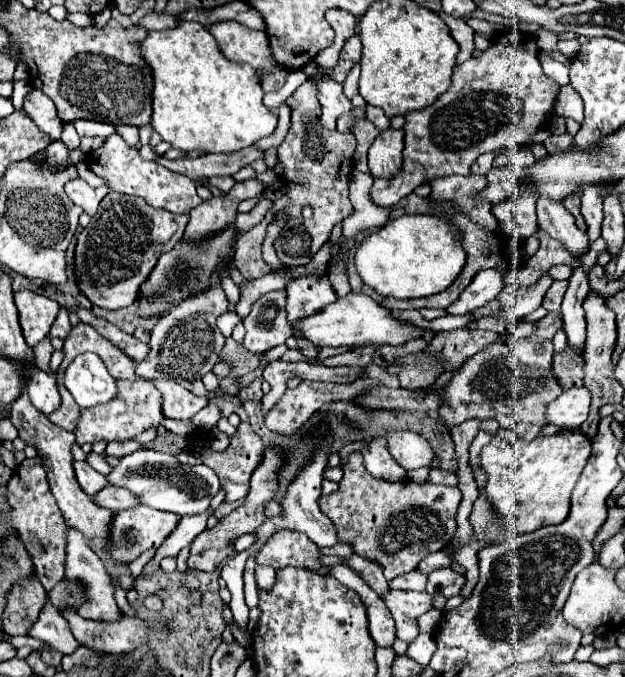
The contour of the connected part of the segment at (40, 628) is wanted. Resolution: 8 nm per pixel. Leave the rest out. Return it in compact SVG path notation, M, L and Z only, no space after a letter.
M50 599L46 601L46 605L40 613L40 619L32 625L28 635L48 643L52 649L56 649L64 655L72 653L78 647L78 641L72 637L70 627L66 625L66 619L62 619L62 615L58 613L58 609L52 605Z

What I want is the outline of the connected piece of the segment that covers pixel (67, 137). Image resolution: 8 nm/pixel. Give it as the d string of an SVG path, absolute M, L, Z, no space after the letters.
M66 123L64 133L62 133L62 141L64 141L70 149L78 149L78 147L80 147L80 135L78 135L76 129L72 127L72 123Z

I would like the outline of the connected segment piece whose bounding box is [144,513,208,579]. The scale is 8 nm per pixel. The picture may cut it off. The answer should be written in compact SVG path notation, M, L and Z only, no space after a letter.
M206 513L192 515L192 517L182 517L176 531L162 543L162 547L156 551L154 559L148 561L148 565L144 567L144 577L148 579L150 575L154 575L158 571L158 563L164 557L176 557L182 547L190 545L206 529L206 519L208 519Z

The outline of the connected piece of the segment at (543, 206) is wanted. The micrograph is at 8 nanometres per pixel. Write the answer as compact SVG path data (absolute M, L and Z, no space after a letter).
M540 195L536 203L536 215L538 215L538 227L546 231L550 237L562 241L566 249L572 255L582 255L588 249L588 237L582 233L570 211L560 201L550 199L548 195Z

